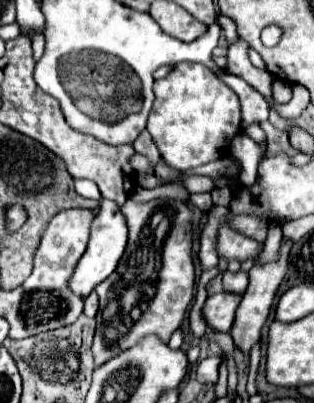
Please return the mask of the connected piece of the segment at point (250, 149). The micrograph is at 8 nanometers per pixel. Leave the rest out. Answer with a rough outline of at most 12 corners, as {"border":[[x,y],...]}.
{"border":[[239,134],[229,154],[241,162],[241,184],[253,184],[263,144]]}

